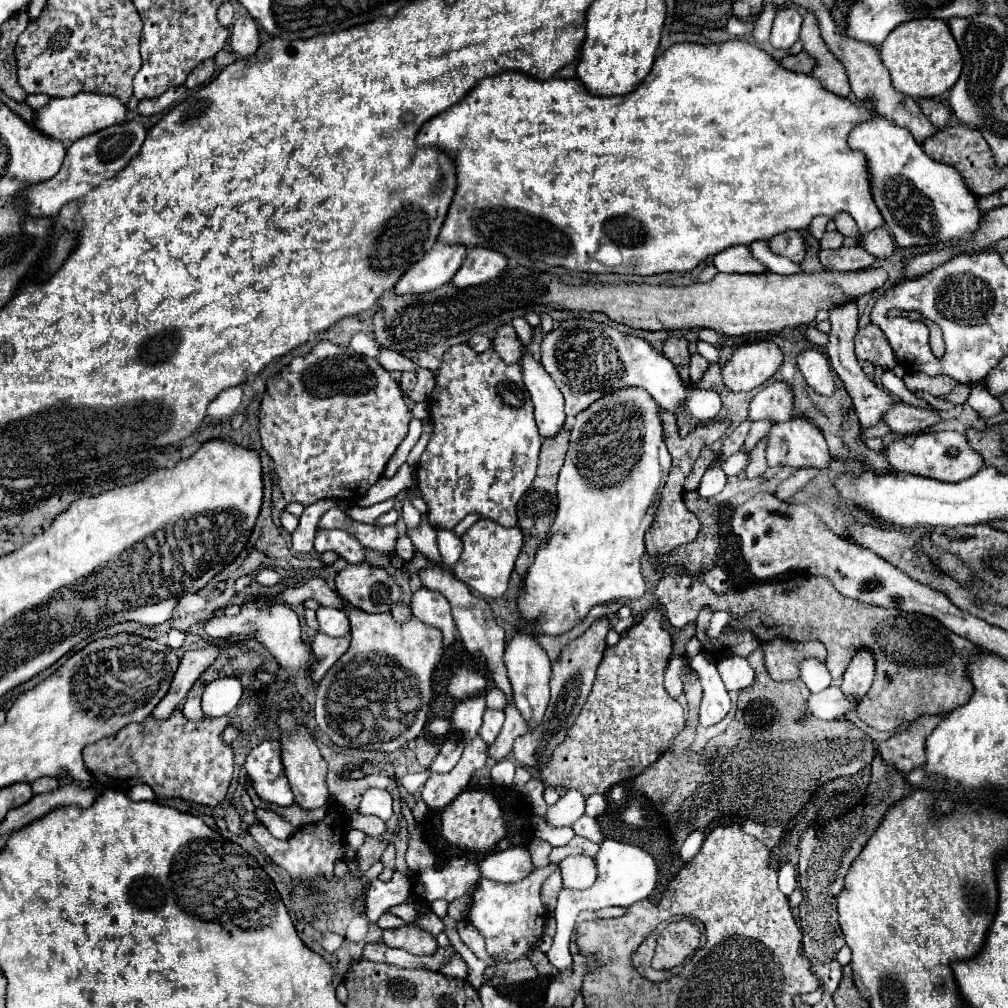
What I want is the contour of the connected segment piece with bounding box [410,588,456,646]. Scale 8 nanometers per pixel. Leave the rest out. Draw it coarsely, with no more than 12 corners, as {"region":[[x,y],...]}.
{"region":[[416,590],[410,610],[418,620],[440,628],[446,646],[456,628],[450,604],[440,592]]}

